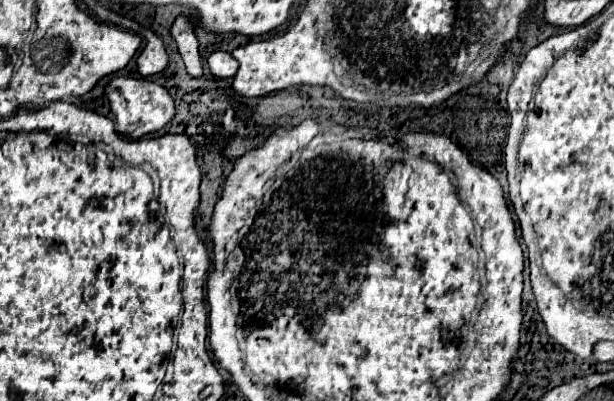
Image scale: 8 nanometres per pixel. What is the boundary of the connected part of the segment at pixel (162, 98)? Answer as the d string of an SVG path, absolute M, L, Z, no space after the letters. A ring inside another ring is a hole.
M113 78L105 88L105 94L111 102L111 110L117 116L117 130L127 138L141 138L145 134L161 130L167 122L175 116L175 104L169 92L151 80L137 80L137 78Z

